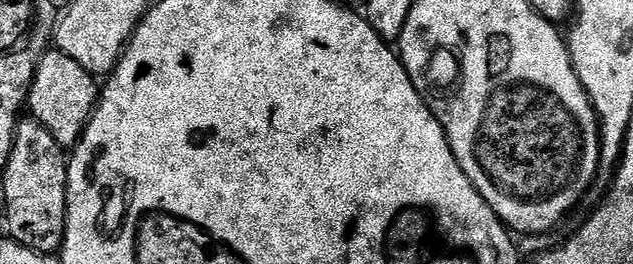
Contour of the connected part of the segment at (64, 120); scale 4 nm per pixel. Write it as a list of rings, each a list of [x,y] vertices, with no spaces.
[[[53,47],[39,59],[35,79],[29,88],[27,109],[35,120],[43,123],[47,131],[51,131],[55,143],[59,143],[62,149],[69,151],[80,141],[85,124],[93,117],[98,96],[98,78],[83,67],[79,67],[79,63],[71,59],[71,55]]]

